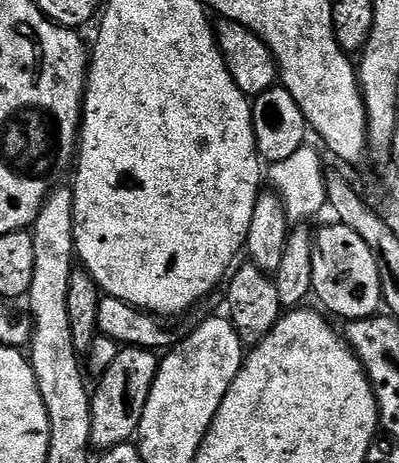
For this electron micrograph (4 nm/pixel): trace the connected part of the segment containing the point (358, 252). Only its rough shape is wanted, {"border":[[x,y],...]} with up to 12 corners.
{"border":[[338,221],[312,236],[312,294],[341,321],[383,307],[379,265]]}

